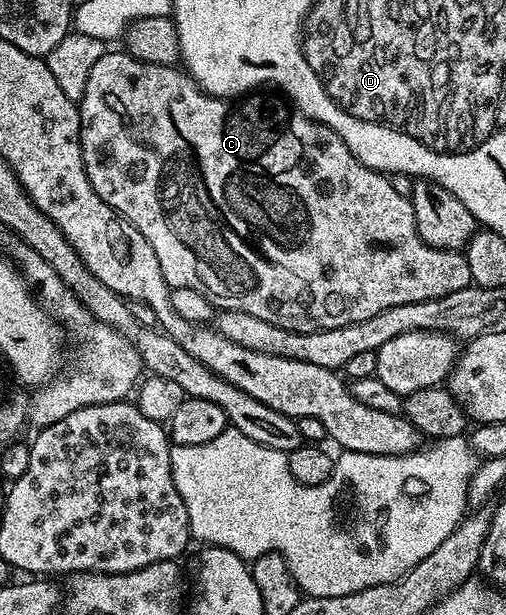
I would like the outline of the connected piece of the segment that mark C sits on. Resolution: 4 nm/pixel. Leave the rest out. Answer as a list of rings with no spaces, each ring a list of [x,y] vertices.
[[[125,50],[104,51],[89,74],[89,82],[85,82],[85,94],[77,103],[83,165],[89,182],[109,207],[116,208],[120,216],[145,234],[149,246],[153,246],[153,254],[157,254],[157,262],[161,262],[161,274],[165,274],[165,282],[170,288],[197,290],[205,294],[216,309],[253,314],[253,318],[261,318],[261,322],[269,322],[285,330],[320,332],[337,330],[337,326],[349,326],[353,322],[365,322],[365,318],[373,318],[373,314],[381,314],[381,310],[389,310],[389,306],[445,298],[449,294],[457,294],[457,290],[472,287],[466,255],[462,251],[450,252],[426,244],[421,234],[417,234],[410,199],[397,194],[384,173],[374,172],[362,164],[351,153],[349,146],[345,146],[342,138],[329,130],[329,126],[311,120],[303,112],[292,110],[286,103],[278,104],[271,96],[255,95],[259,94],[244,95],[238,102],[208,96],[186,71],[175,66],[135,60]]]

